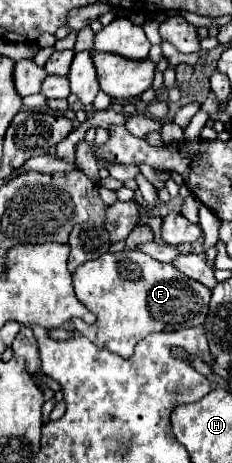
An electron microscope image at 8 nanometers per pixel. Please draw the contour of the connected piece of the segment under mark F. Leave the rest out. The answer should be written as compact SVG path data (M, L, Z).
M122 250L118 254L106 252L102 258L82 264L74 272L74 290L76 290L78 300L92 314L96 314L96 324L88 326L82 320L74 320L74 328L80 334L84 334L98 348L106 348L110 352L116 352L122 358L132 358L134 346L152 332L160 332L160 330L174 332L174 330L204 324L206 314L208 314L208 302L210 302L210 296L212 296L210 288L206 288L204 284L180 274L172 264L162 264L162 262L154 260L152 256L148 256L144 252L138 252L138 250L136 252Z

